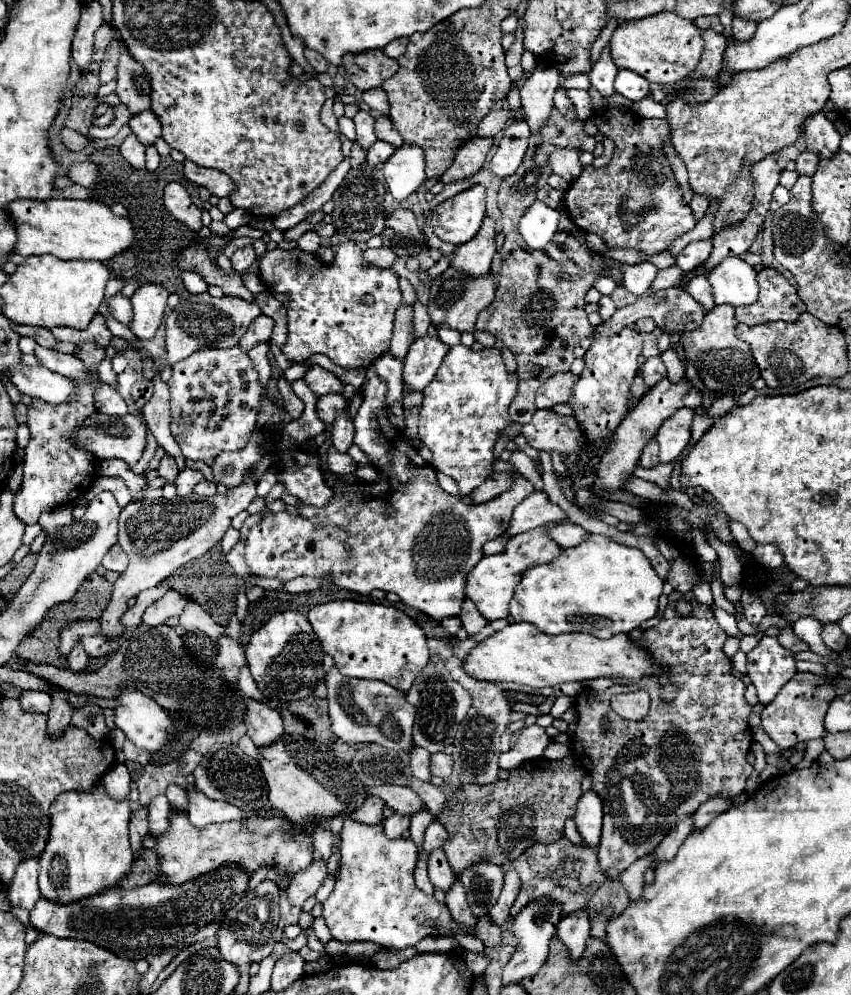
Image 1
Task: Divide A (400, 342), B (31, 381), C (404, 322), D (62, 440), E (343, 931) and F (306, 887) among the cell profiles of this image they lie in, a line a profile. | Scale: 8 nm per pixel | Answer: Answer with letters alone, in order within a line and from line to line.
A C
B
D
E
F

